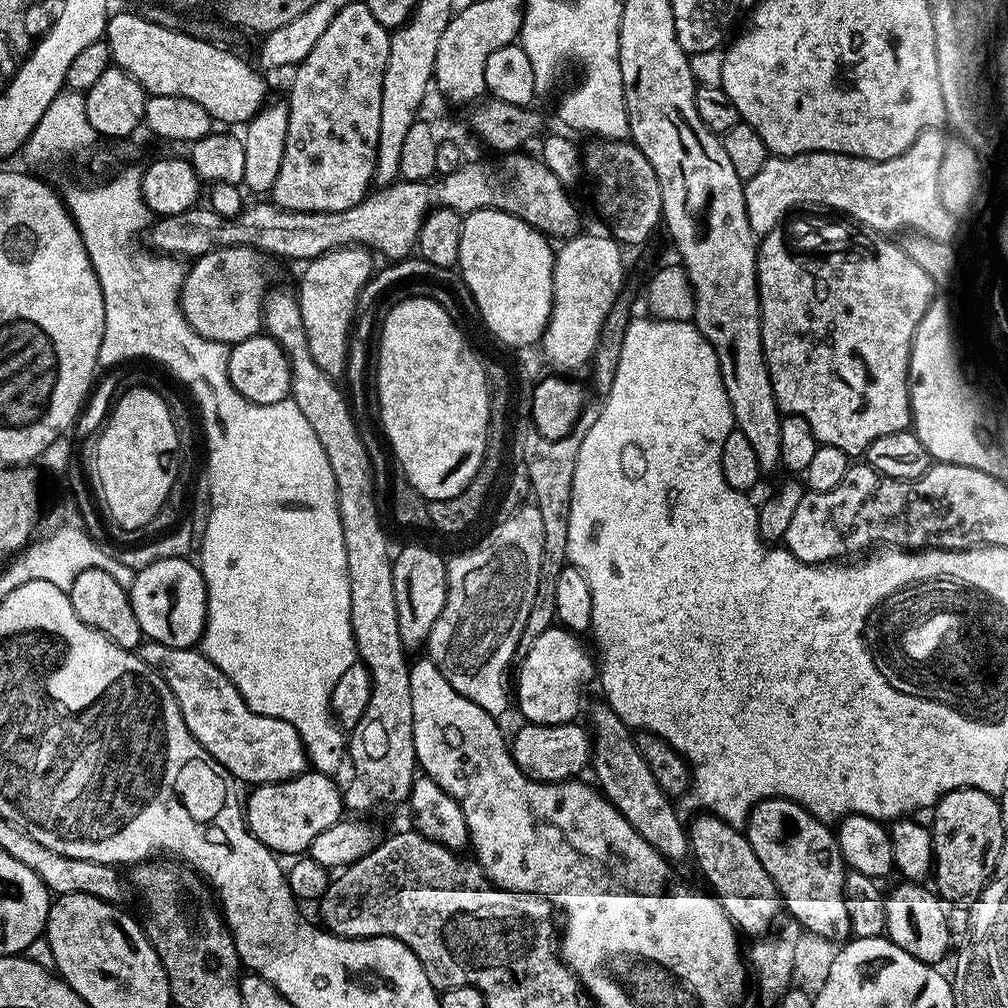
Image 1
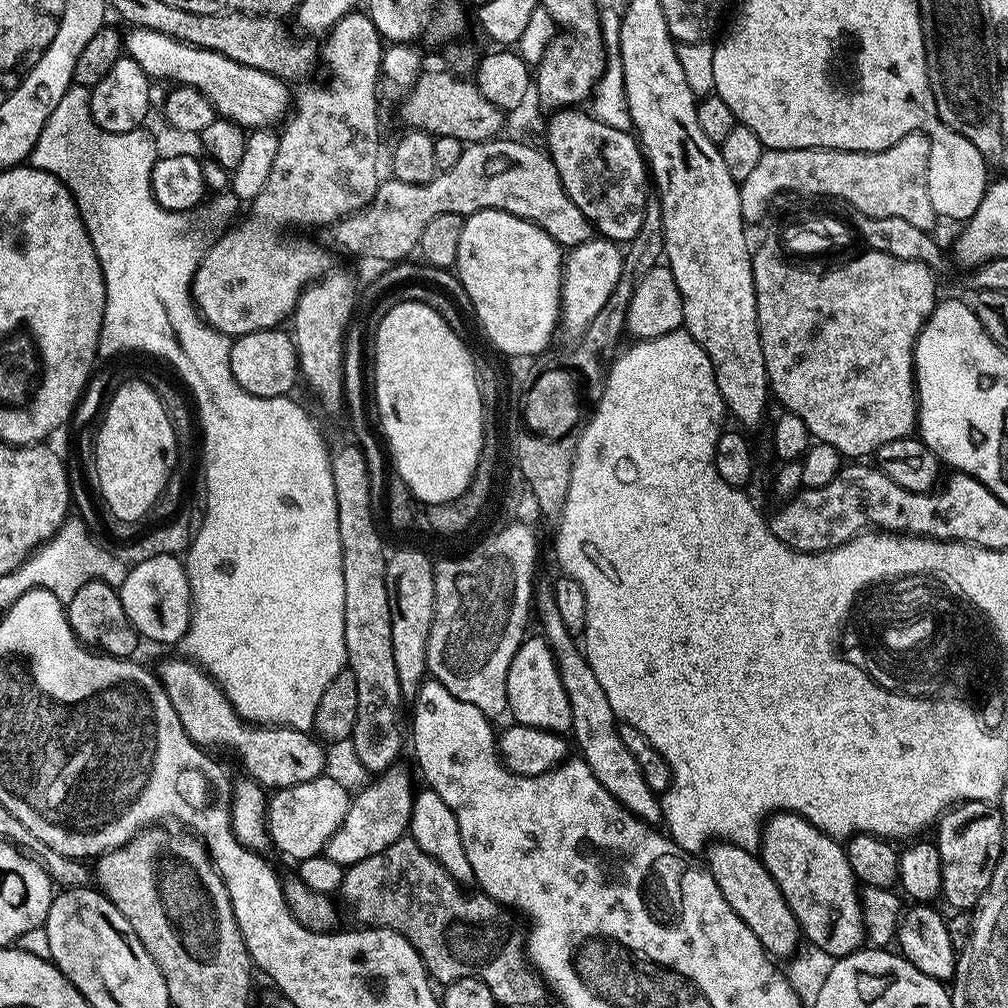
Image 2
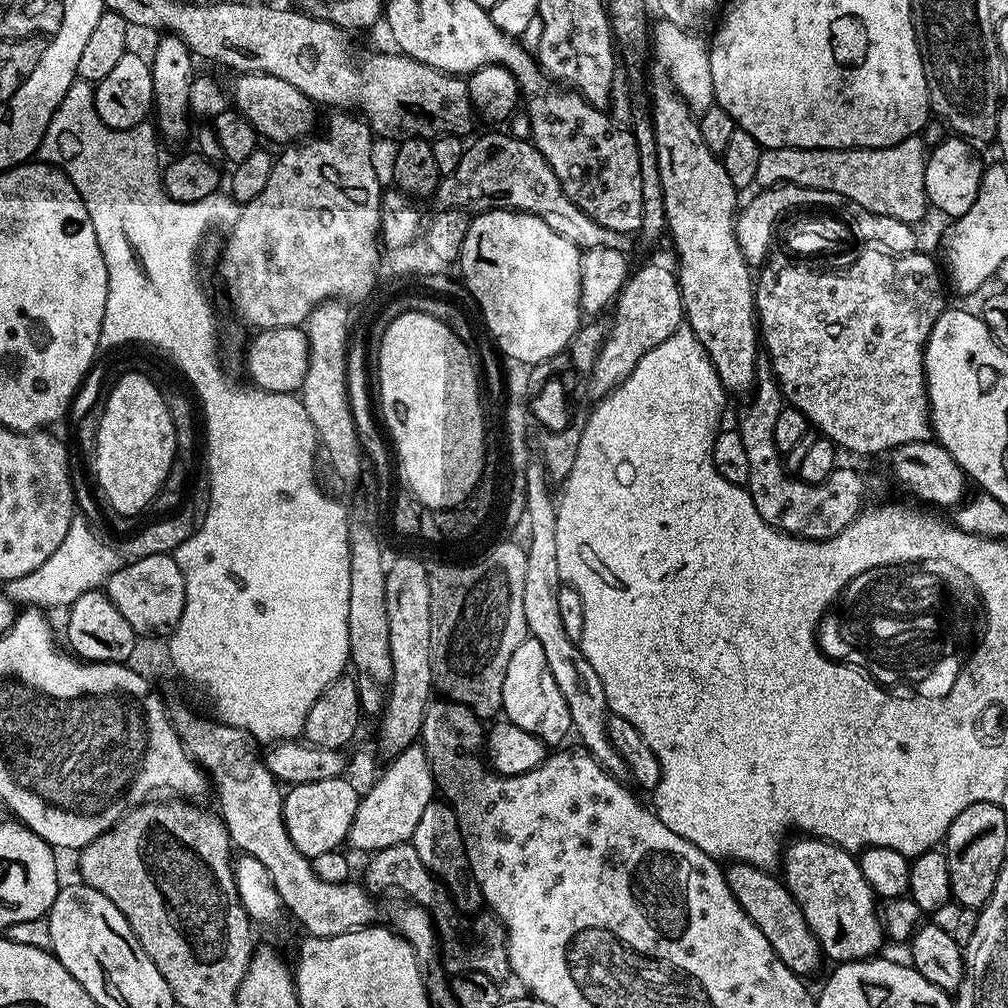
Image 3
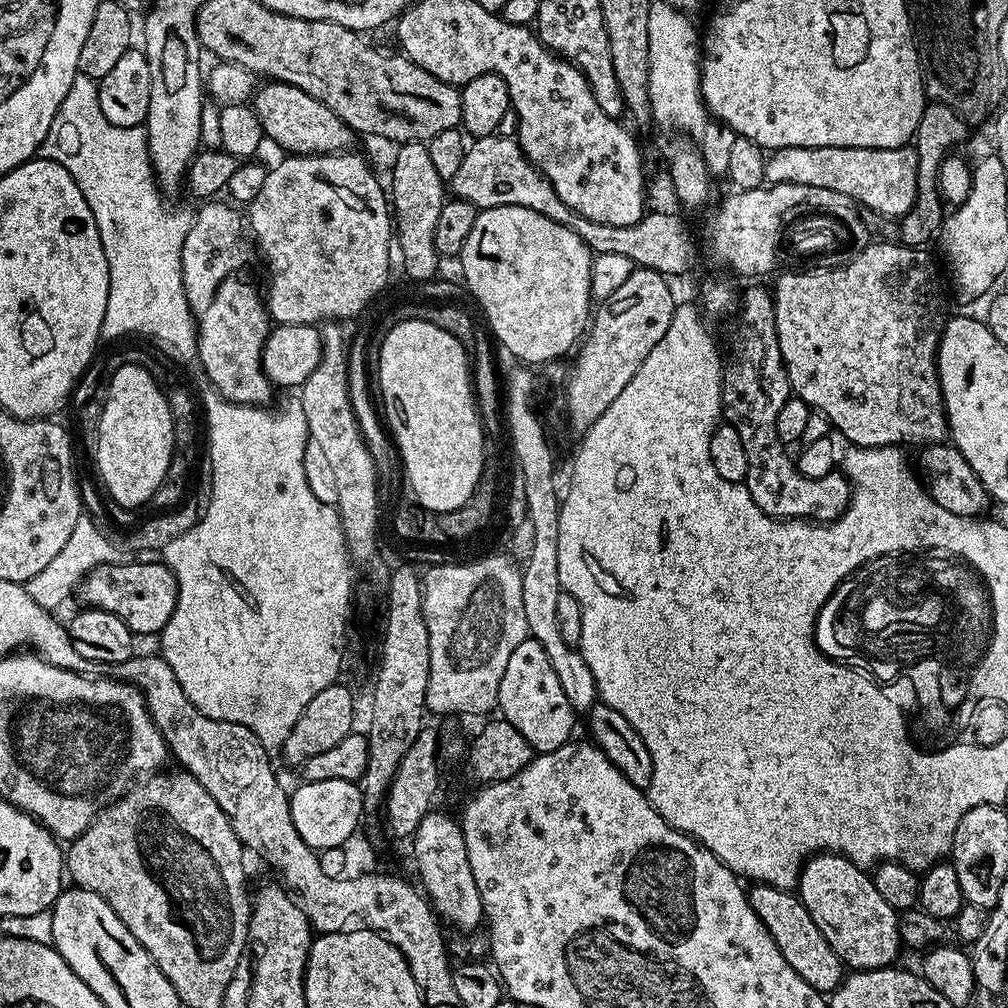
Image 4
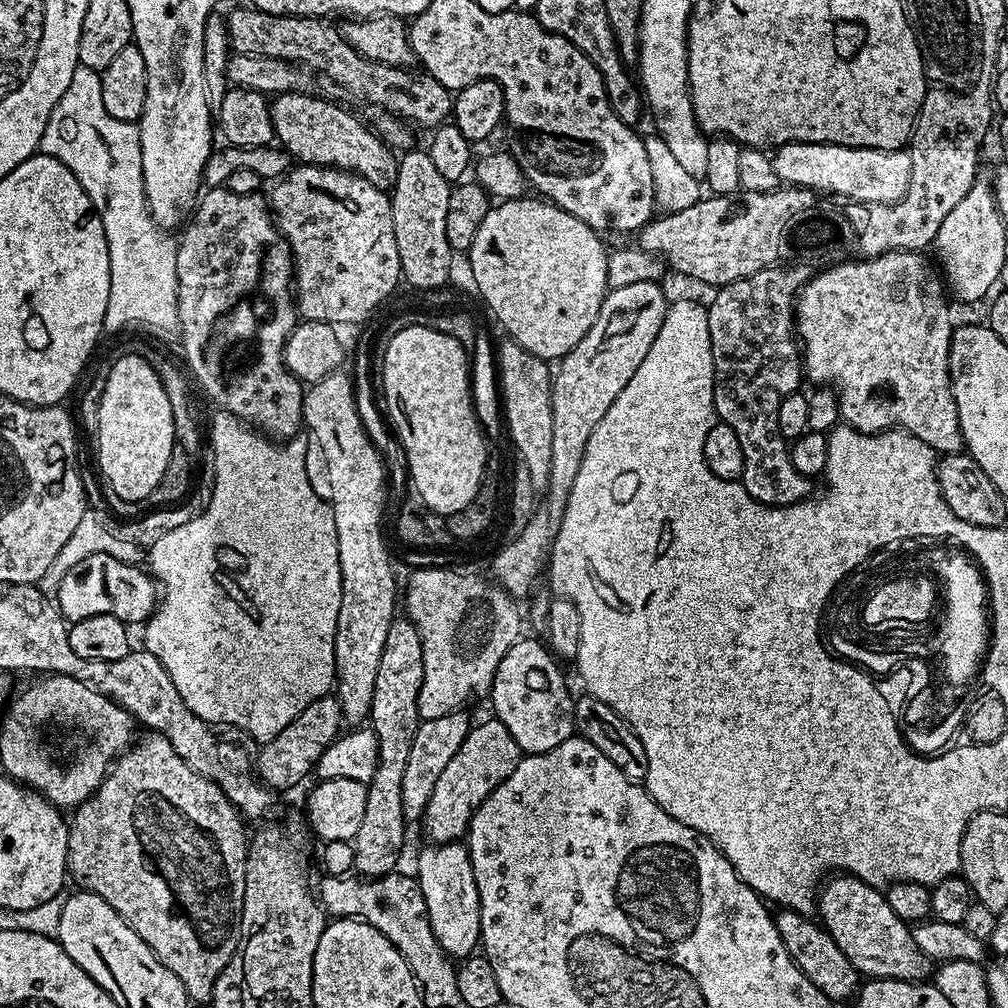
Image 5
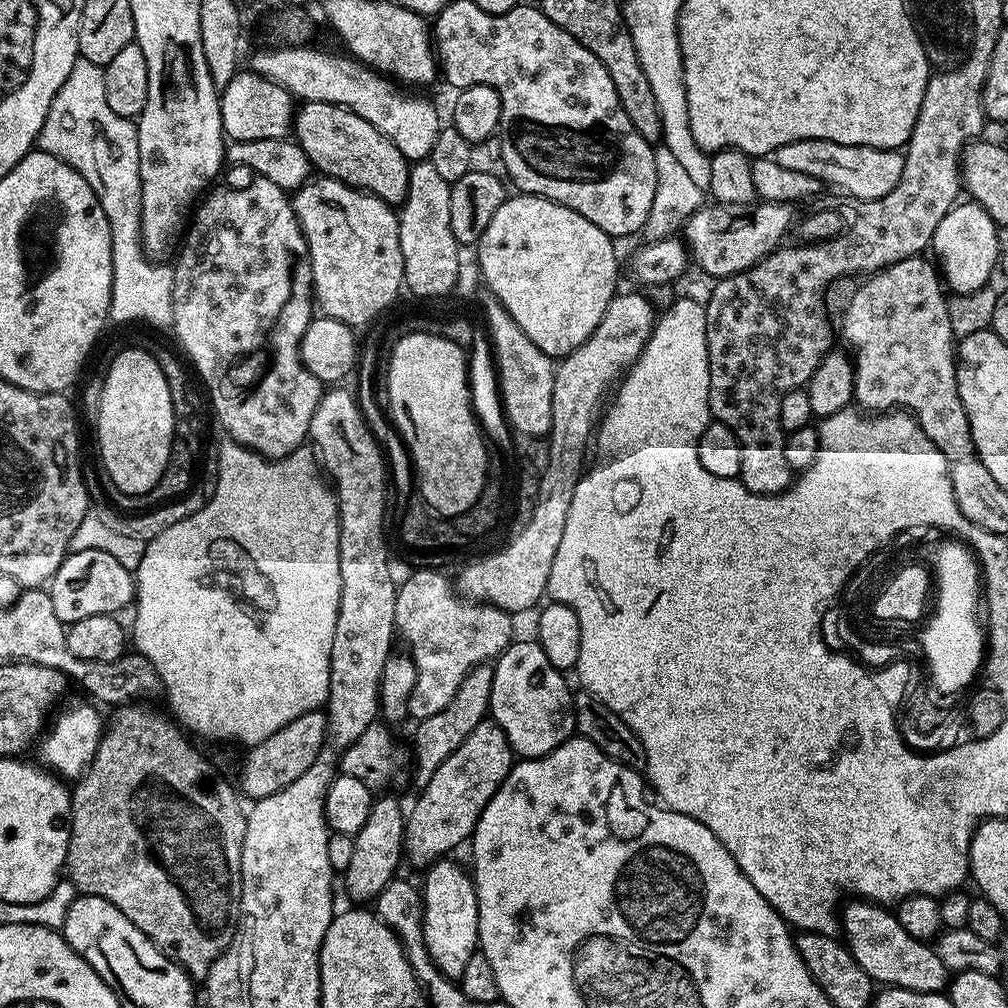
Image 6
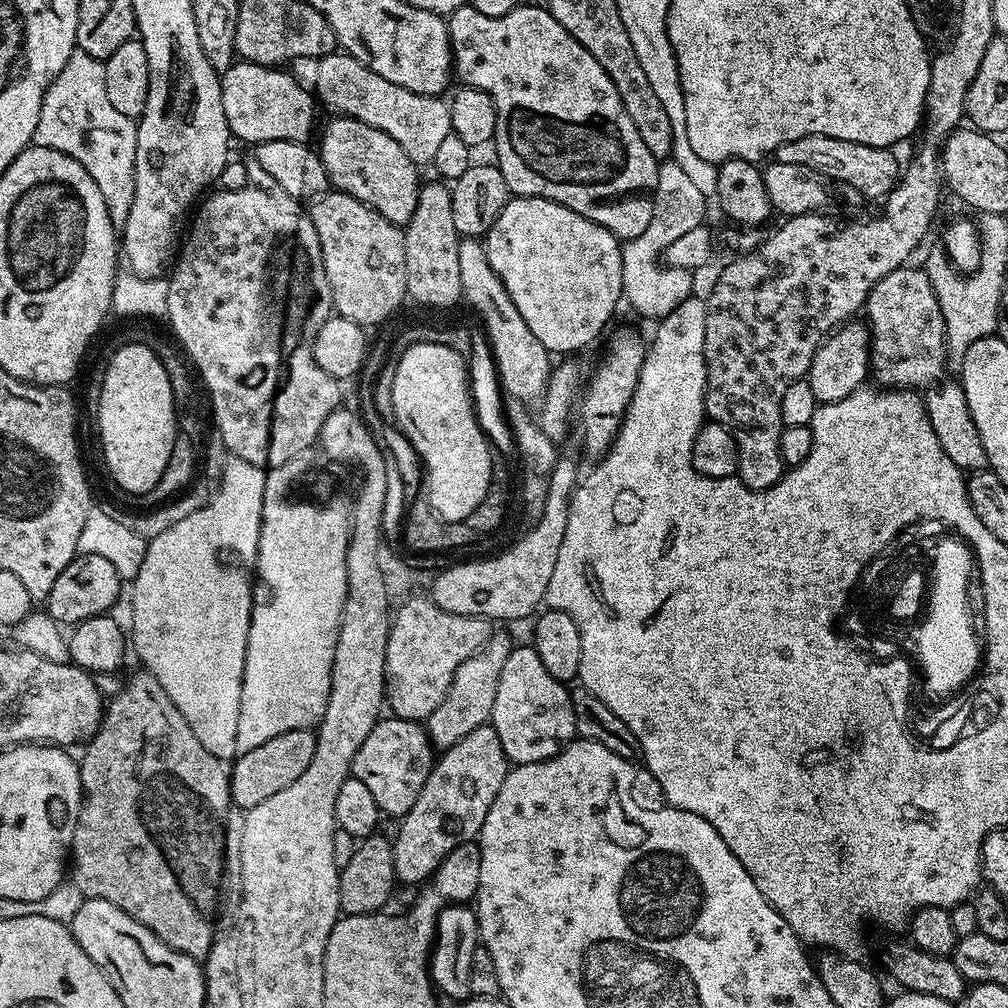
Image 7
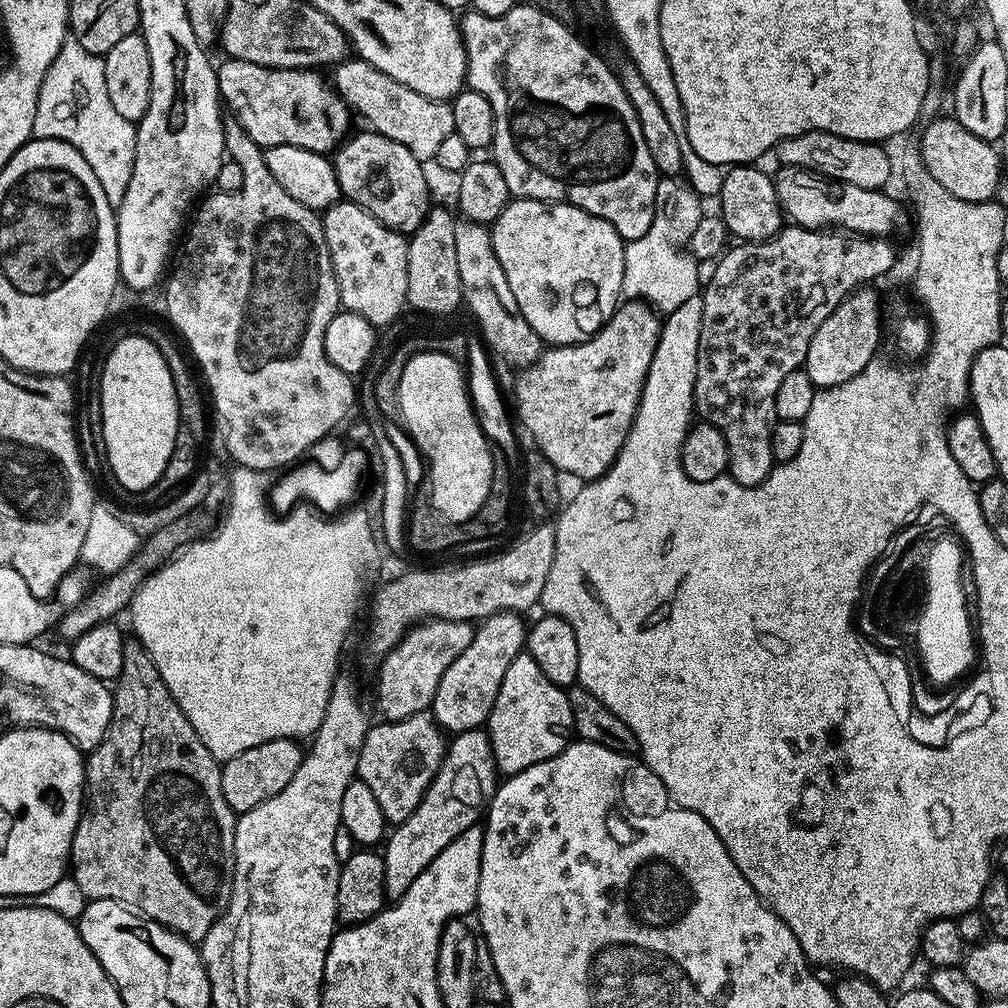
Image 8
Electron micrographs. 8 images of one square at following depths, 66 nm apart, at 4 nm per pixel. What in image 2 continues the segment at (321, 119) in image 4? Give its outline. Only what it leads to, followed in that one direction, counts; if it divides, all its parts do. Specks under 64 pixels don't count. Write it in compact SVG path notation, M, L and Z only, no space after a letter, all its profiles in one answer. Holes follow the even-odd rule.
M132 26L127 31L122 40L123 51L131 56L134 62L138 62L138 66L142 66L142 70L149 78L153 81L173 80L171 82L173 85L196 88L216 108L217 117L234 122L245 130L255 130L272 128L276 123L279 125L289 115L294 96L291 91L288 93L289 85L281 77L266 70L254 70L254 66L242 66L242 62L234 62L214 50L196 48L193 44L175 40L166 34L158 34L158 30Z

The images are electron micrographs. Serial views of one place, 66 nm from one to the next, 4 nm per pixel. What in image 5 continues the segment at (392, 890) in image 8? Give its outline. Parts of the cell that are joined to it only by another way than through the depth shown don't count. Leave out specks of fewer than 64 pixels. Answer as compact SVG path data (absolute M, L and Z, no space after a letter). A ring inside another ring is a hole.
M495 718L484 720L480 725L469 727L462 746L458 746L458 754L450 758L446 770L434 785L434 794L430 794L430 802L426 802L426 810L422 817L424 832L433 844L450 844L459 841L472 825L474 814L482 802L492 793L518 766L522 753L518 742L510 735L510 730L502 726Z

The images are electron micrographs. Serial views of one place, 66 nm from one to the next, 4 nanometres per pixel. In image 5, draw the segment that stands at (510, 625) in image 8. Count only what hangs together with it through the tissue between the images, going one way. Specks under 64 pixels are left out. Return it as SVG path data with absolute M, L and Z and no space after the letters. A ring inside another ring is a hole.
M467 711L451 712L442 718L421 720L414 734L414 746L410 746L410 758L406 758L406 774L402 774L402 810L405 821L419 821L426 810L426 802L430 802L430 794L434 794L434 785L438 783L442 770L450 763L450 758L458 754L458 746L466 738L470 721Z

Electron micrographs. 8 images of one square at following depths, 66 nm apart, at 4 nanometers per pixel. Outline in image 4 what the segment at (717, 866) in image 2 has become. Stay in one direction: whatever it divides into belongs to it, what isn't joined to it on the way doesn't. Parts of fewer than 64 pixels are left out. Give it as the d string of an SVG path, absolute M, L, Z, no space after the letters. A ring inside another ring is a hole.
M753 883L747 893L754 914L762 918L762 926L770 930L770 938L774 938L778 950L782 950L782 958L786 958L791 968L799 976L806 978L806 982L810 982L814 990L821 994L835 992L836 987L844 981L846 965L840 961L838 954L834 954L834 950L830 950L830 942L826 942L822 930L814 926L814 918L810 918L810 910L802 906L799 895L792 890L758 883Z

